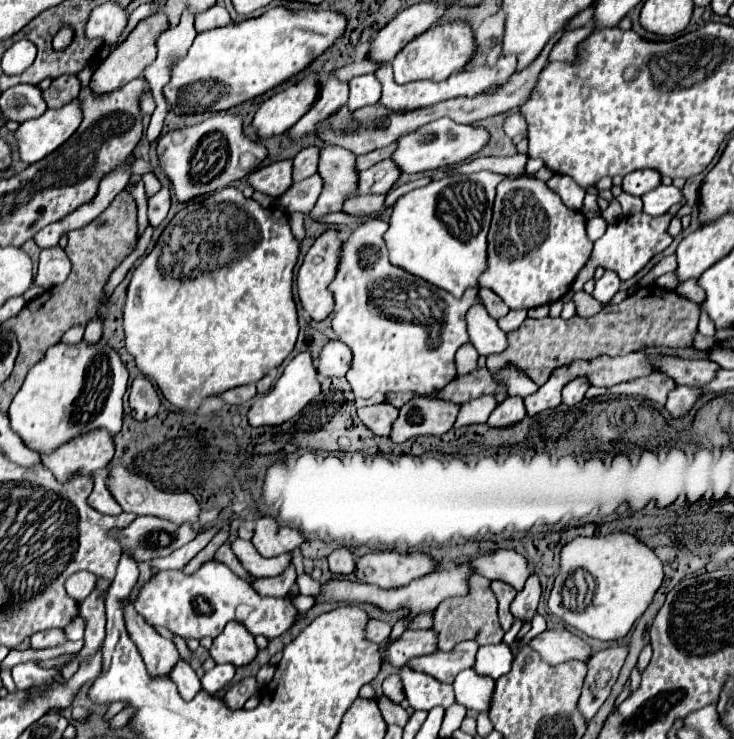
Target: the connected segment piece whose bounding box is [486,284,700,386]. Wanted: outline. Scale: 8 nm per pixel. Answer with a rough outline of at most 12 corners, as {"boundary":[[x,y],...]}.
{"boundary":[[656,284],[590,318],[526,318],[498,370],[690,348],[700,308]]}

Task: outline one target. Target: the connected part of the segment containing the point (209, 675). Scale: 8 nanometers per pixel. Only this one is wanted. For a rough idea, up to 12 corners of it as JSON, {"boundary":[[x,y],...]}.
{"boundary":[[218,664],[206,672],[202,686],[216,694],[232,682],[234,664]]}

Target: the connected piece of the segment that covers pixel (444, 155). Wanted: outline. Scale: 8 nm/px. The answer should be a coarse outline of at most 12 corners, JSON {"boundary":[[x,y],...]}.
{"boundary":[[430,122],[398,140],[406,174],[468,160],[490,140],[484,126]]}

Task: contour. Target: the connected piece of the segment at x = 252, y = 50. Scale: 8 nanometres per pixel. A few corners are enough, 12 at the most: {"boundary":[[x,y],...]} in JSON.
{"boundary":[[268,8],[200,32],[172,68],[176,114],[222,112],[306,70],[338,10]]}

